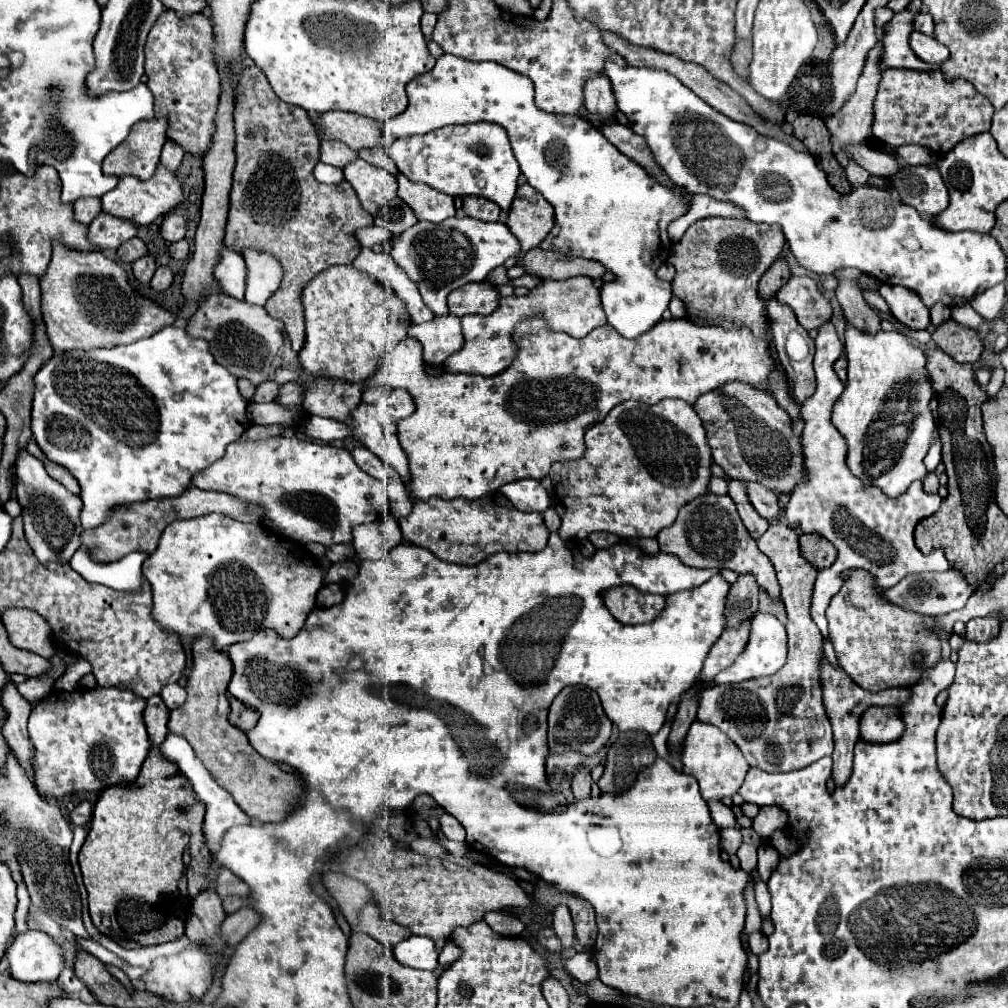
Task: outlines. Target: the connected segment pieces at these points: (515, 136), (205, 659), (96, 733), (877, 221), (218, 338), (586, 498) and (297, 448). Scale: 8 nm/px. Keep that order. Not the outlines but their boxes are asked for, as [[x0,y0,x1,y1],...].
[[383,54,685,338],[169,638,301,822],[29,688,151,798],[605,62,1007,308],[187,294,301,384],[551,400,711,540],[193,436,385,546]]

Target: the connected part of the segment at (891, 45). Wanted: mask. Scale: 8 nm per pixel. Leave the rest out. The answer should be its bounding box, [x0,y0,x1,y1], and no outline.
[883,10,937,70]

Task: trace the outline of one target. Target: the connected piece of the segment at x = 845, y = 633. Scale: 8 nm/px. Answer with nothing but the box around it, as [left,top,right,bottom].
[827,572,941,692]

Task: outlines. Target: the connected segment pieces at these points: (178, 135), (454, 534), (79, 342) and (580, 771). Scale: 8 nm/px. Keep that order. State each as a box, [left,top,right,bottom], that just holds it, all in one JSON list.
[[145,10,221,154],[397,492,549,564],[41,242,175,352],[571,766,591,800]]

